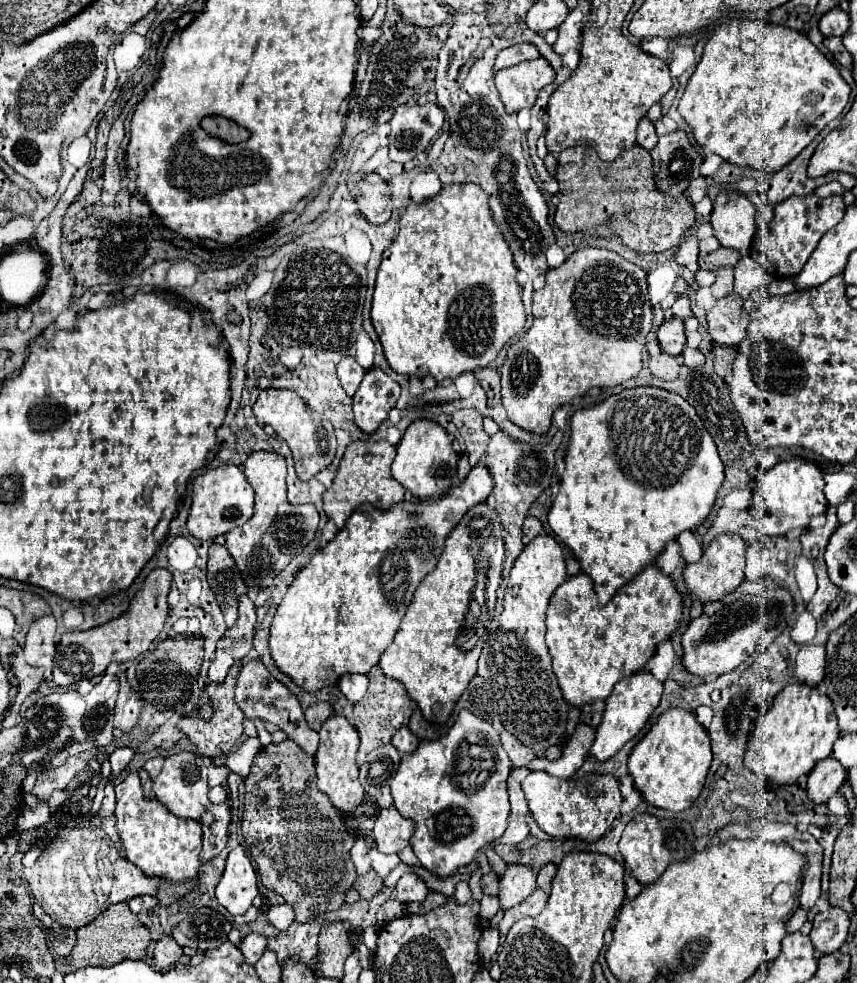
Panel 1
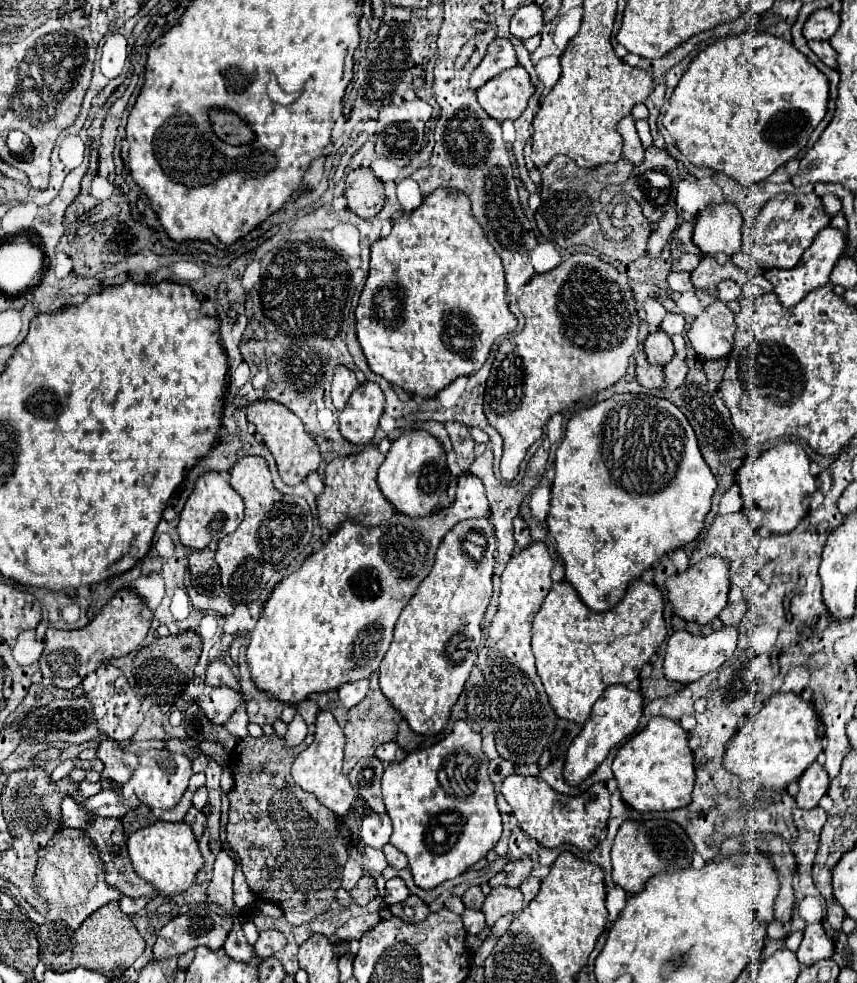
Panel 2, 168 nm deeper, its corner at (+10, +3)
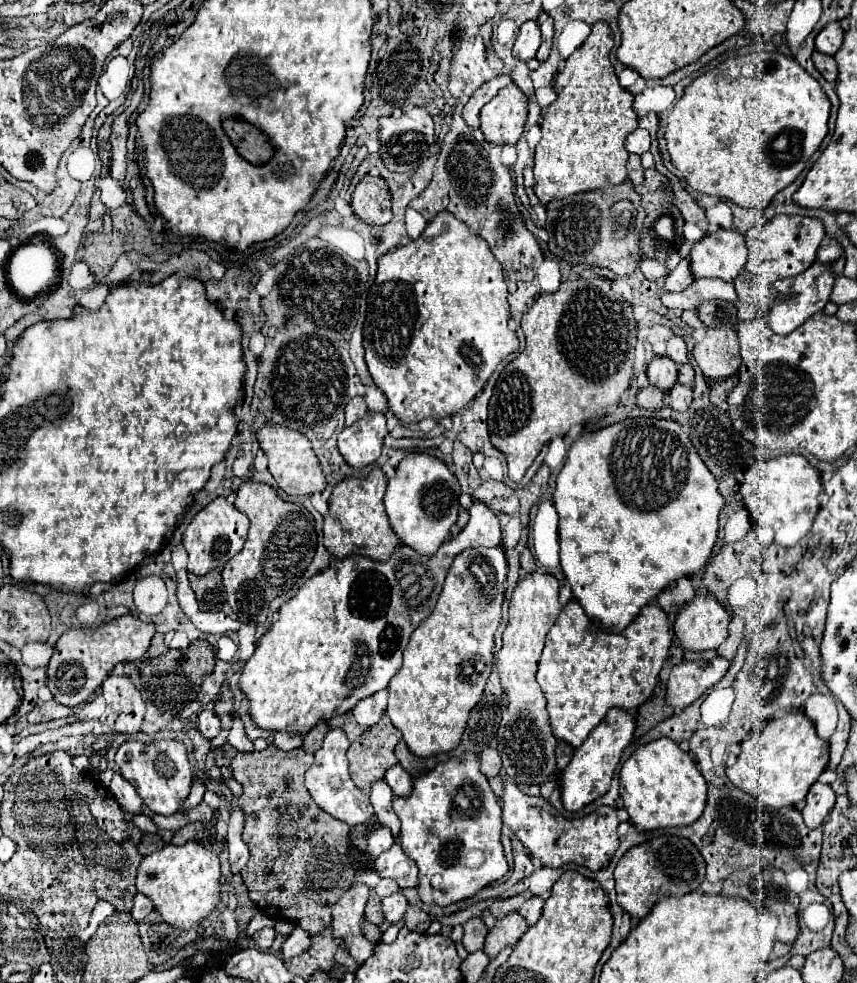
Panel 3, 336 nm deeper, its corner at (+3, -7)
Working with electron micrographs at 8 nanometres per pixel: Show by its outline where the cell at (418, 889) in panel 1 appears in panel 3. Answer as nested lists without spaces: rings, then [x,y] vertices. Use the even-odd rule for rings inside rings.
[[[394,892],[394,894],[388,894],[382,898],[382,910],[384,910],[384,916],[390,924],[396,924],[398,920],[402,920],[406,908],[408,908],[408,900],[400,894],[400,892]]]

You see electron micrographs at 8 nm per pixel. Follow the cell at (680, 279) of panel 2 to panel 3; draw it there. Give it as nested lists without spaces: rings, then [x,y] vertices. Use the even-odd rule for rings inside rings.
[[[708,278],[708,280],[694,280],[682,292],[662,292],[662,304],[670,310],[696,310],[702,302],[710,300],[728,300],[734,302],[738,296],[734,290],[724,290],[724,282]]]

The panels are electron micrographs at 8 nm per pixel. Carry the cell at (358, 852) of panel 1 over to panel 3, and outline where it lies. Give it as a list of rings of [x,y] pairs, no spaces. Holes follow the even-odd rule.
[[[366,884],[352,886],[332,908],[332,936],[342,940],[340,946],[348,950],[356,964],[368,960],[374,950],[374,944],[364,938],[360,928],[364,920],[364,906],[368,902],[368,890],[370,888]]]

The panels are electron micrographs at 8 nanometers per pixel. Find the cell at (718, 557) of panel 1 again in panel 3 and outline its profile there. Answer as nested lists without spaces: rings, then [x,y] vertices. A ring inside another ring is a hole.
[[[694,596],[684,604],[674,622],[674,634],[682,650],[716,650],[728,636],[730,612],[712,596]]]

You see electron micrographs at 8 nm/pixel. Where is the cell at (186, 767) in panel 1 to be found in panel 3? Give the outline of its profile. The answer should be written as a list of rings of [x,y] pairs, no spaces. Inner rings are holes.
[[[152,740],[152,742],[124,742],[116,752],[118,772],[136,788],[144,804],[162,816],[178,812],[192,786],[192,766],[188,762],[186,746],[180,740]]]

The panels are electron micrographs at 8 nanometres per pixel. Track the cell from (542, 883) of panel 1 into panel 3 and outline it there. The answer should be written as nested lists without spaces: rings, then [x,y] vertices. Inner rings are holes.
[[[530,898],[530,900],[526,900],[522,906],[520,906],[520,914],[524,916],[524,920],[532,926],[538,918],[540,918],[540,912],[542,912],[542,906],[544,906],[544,902],[540,900],[540,898]]]

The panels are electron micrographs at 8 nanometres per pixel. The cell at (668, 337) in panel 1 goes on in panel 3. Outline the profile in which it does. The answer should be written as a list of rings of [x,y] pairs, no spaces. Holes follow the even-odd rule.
[[[656,356],[646,372],[648,380],[652,386],[656,386],[662,392],[668,392],[674,384],[676,384],[676,376],[678,376],[678,366],[670,360],[670,358],[660,358]]]

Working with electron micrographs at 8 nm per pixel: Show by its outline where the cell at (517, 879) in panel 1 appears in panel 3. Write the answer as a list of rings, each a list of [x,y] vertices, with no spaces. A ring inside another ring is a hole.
[[[512,912],[506,918],[496,920],[496,926],[486,936],[486,944],[484,944],[486,956],[494,958],[506,946],[514,946],[520,940],[520,936],[526,932],[526,928],[528,924],[518,912]]]

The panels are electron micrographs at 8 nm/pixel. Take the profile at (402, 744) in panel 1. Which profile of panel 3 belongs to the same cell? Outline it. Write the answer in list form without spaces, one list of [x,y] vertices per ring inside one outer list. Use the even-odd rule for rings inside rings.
[[[400,764],[392,766],[392,770],[386,772],[384,780],[386,780],[388,786],[392,788],[394,796],[406,798],[406,796],[412,792],[412,778],[410,778],[410,774],[408,774]]]

